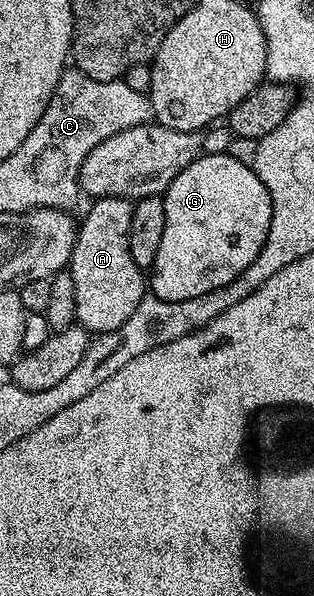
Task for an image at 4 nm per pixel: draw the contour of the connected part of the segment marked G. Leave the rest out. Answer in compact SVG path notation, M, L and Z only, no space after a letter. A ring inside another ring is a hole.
M233 153L202 154L194 159L166 190L164 204L164 237L160 240L160 252L148 274L148 286L153 297L160 300L192 300L204 296L204 292L216 292L216 288L230 288L238 277L246 274L248 264L256 260L260 248L272 224L272 200L268 188L254 171L253 165L233 158Z

